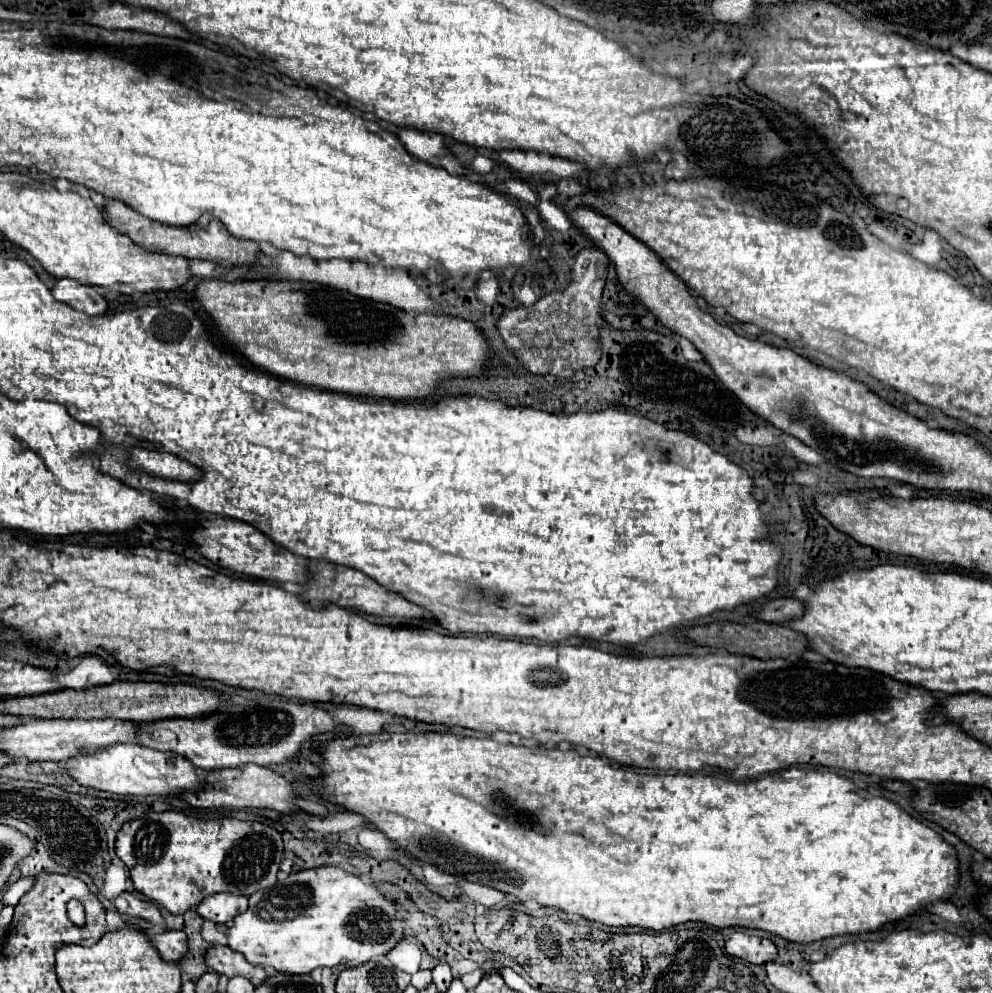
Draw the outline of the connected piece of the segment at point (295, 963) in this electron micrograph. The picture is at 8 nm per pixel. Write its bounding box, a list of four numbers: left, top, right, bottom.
[227,866,405,974]

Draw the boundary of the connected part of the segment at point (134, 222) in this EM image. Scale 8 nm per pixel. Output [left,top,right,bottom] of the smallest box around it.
[103,200,259,264]

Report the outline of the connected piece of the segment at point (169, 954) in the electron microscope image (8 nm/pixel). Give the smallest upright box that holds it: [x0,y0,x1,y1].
[149,930,187,962]

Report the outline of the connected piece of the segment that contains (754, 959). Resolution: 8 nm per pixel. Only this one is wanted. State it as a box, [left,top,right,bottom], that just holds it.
[725,932,777,964]

